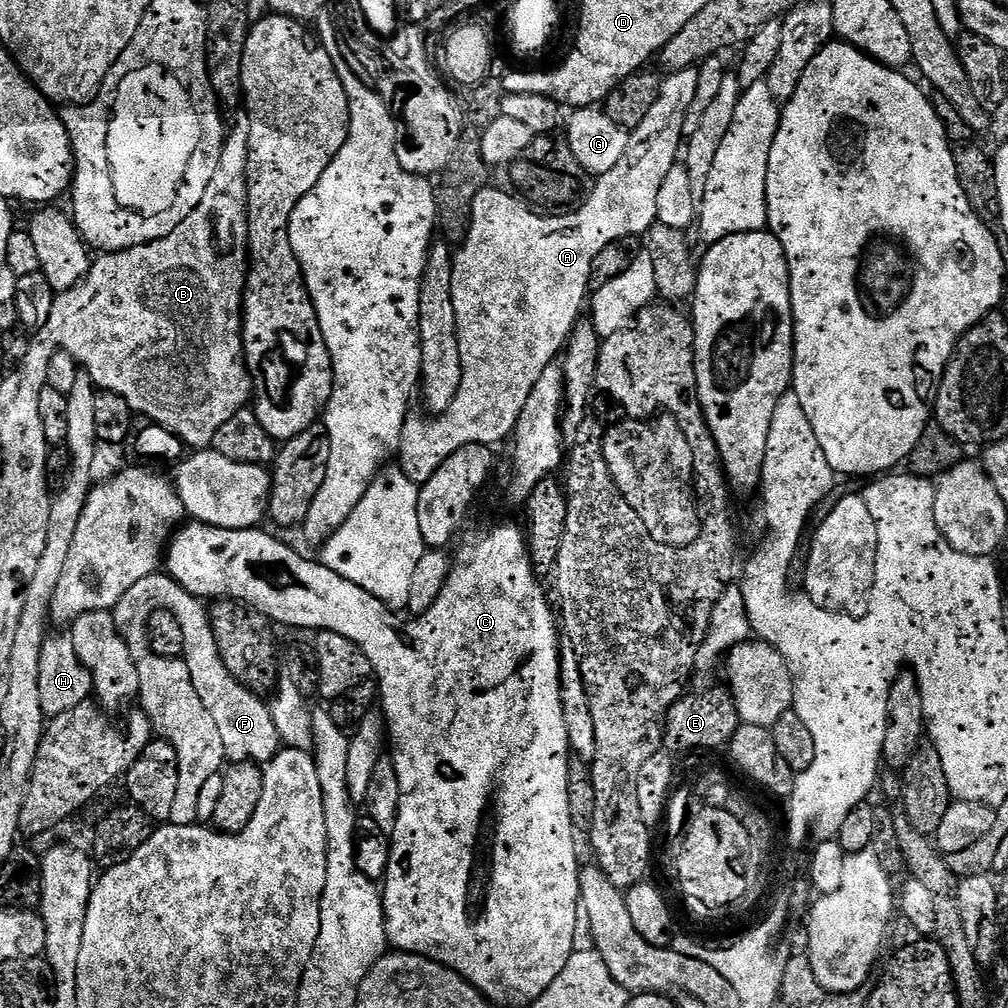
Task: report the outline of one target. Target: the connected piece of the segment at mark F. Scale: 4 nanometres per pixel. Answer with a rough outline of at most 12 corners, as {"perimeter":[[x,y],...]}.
{"perimeter":[[155,589],[182,625],[183,659],[232,762],[282,743],[271,707],[226,668],[209,605]]}

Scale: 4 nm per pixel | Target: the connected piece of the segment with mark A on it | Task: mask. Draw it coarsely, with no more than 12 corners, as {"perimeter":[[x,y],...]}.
{"perimeter":[[696,68],[663,77],[581,208],[483,188],[452,258],[462,382],[404,419],[422,486],[515,433],[585,311],[598,250],[643,237]]}

